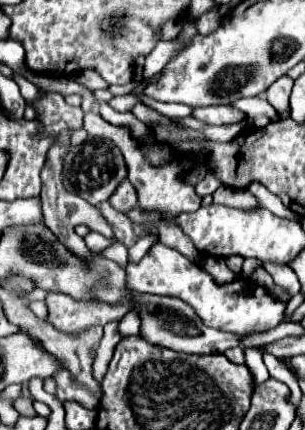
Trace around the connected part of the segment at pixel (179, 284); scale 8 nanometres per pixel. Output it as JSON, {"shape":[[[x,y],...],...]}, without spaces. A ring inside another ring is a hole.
{"shape":[[[155,243],[139,263],[131,263],[131,267],[127,267],[127,283],[135,291],[179,297],[195,309],[195,313],[201,317],[205,325],[237,335],[247,335],[253,331],[269,331],[283,321],[285,303],[275,299],[267,289],[243,277],[219,285],[203,267],[199,267],[197,263],[185,259],[185,255],[181,255],[179,251],[165,247],[161,243]]]}

